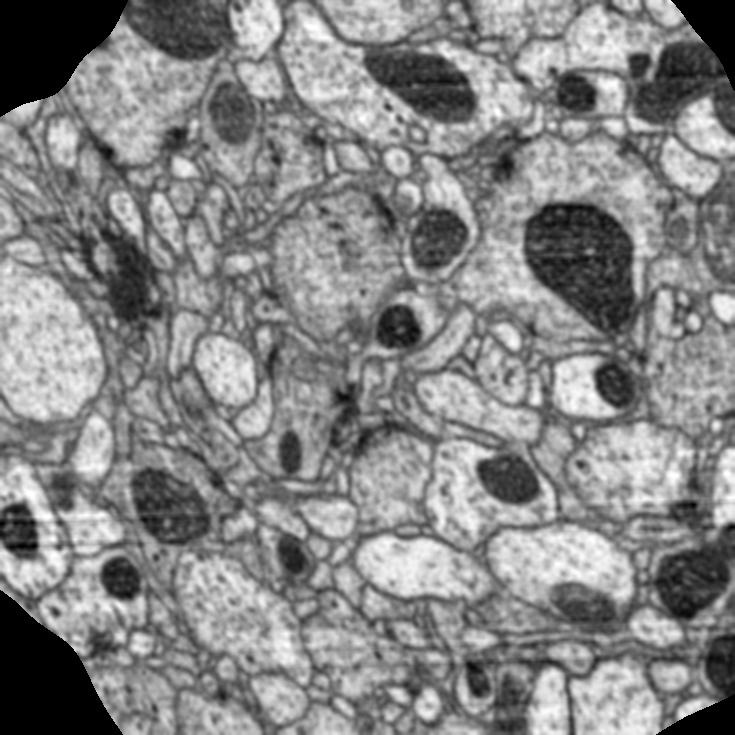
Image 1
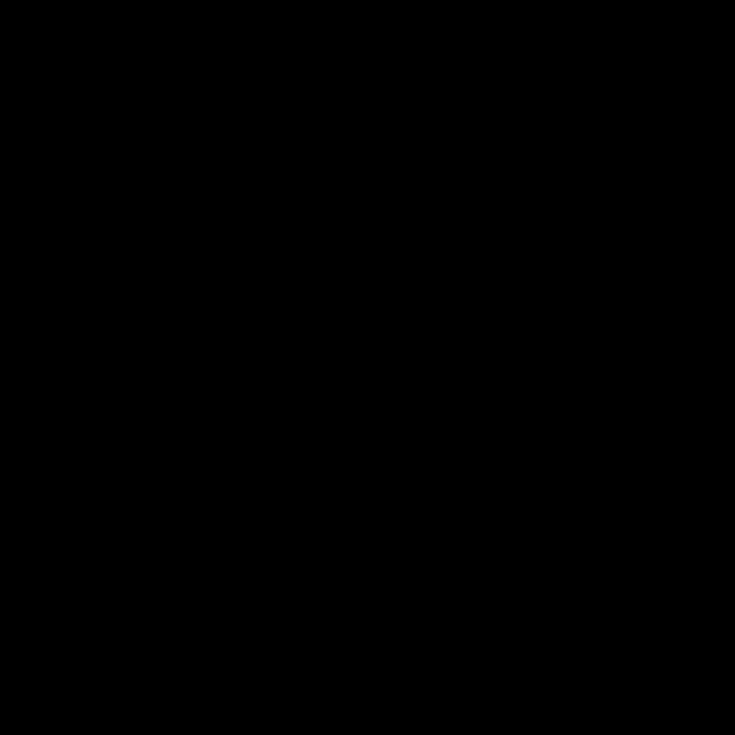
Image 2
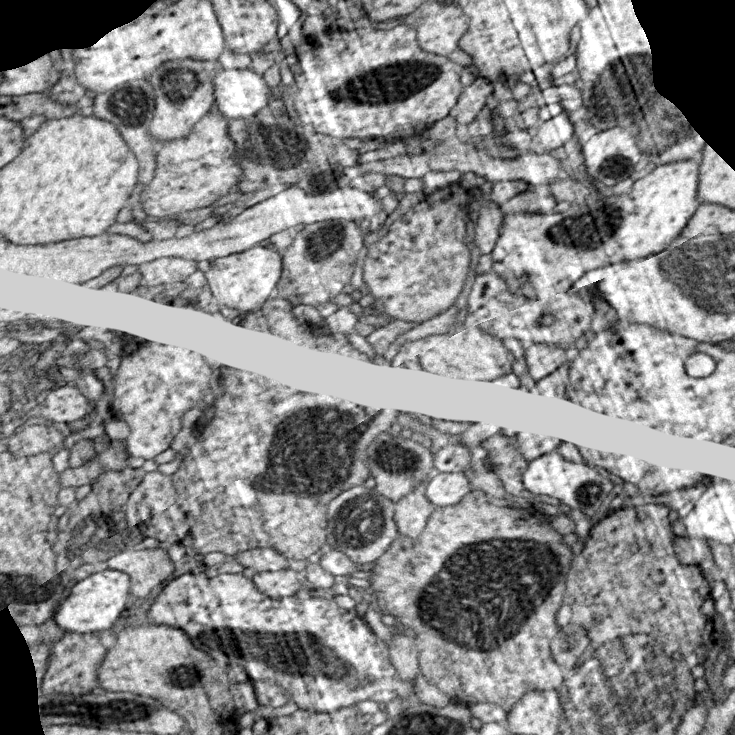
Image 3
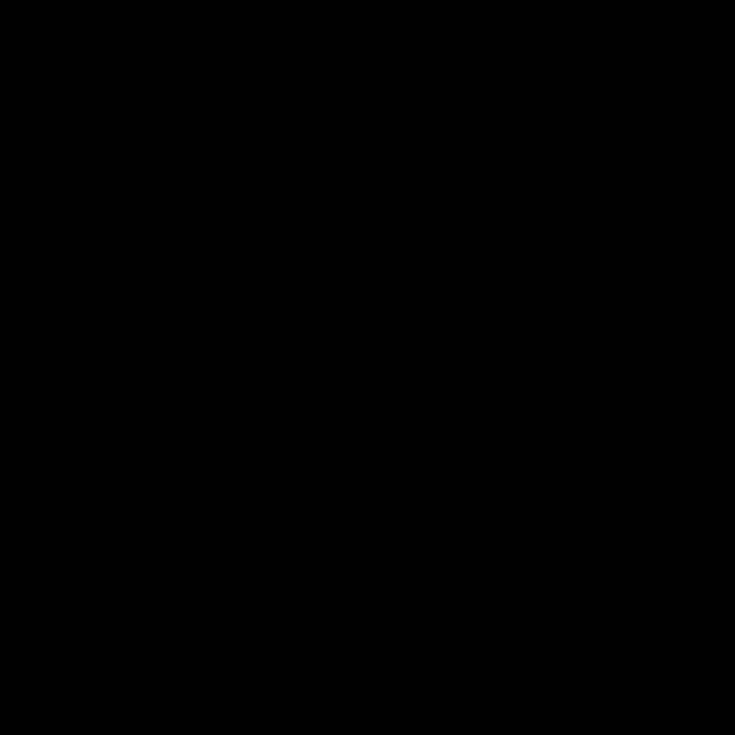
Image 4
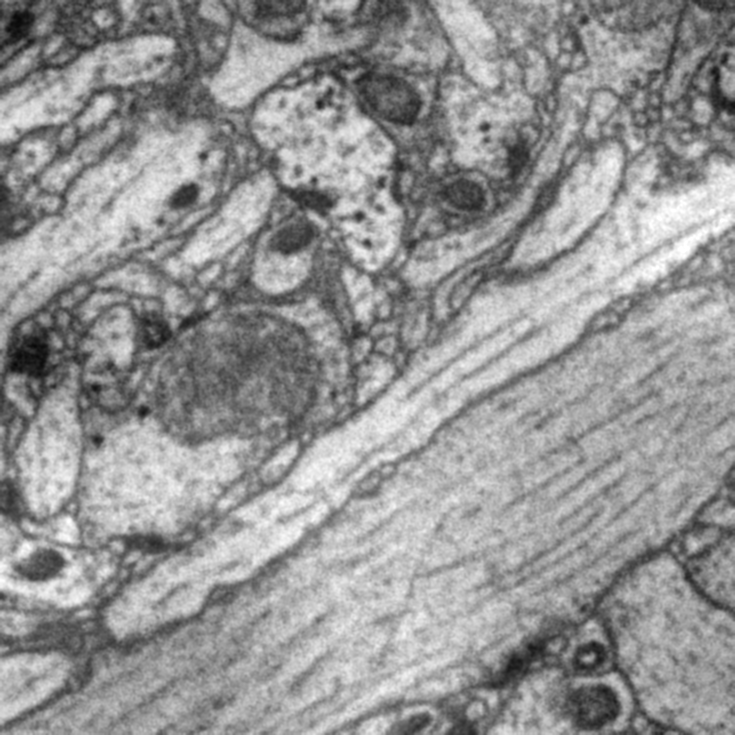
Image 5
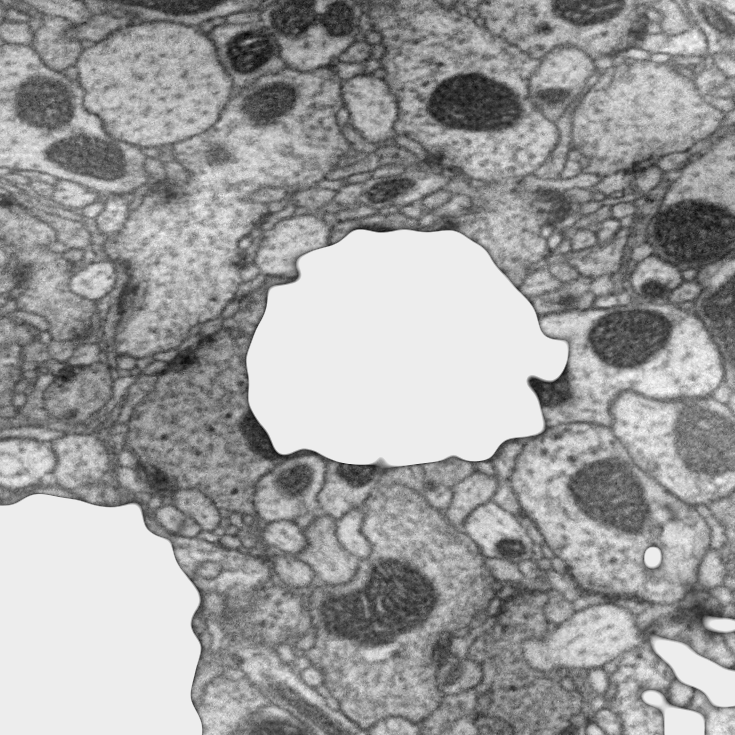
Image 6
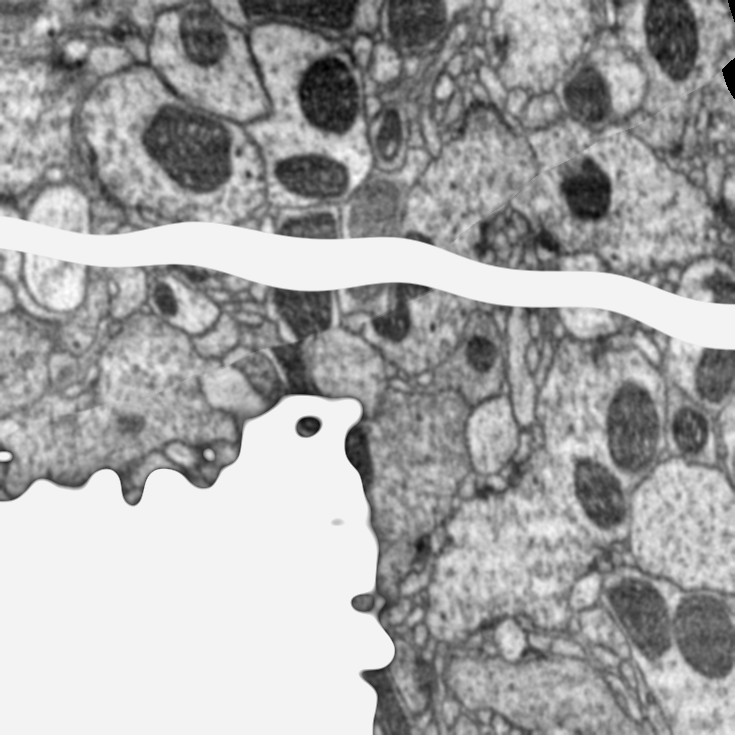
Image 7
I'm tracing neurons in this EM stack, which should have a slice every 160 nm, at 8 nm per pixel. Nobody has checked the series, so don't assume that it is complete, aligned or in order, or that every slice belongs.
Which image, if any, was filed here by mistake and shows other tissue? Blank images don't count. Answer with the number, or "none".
5

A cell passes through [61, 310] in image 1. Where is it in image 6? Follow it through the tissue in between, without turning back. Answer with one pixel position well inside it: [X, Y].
[156, 83]

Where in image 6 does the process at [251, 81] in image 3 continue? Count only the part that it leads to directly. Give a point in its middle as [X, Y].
[372, 105]

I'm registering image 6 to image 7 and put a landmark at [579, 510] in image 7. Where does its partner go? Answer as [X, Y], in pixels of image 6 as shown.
[202, 178]

